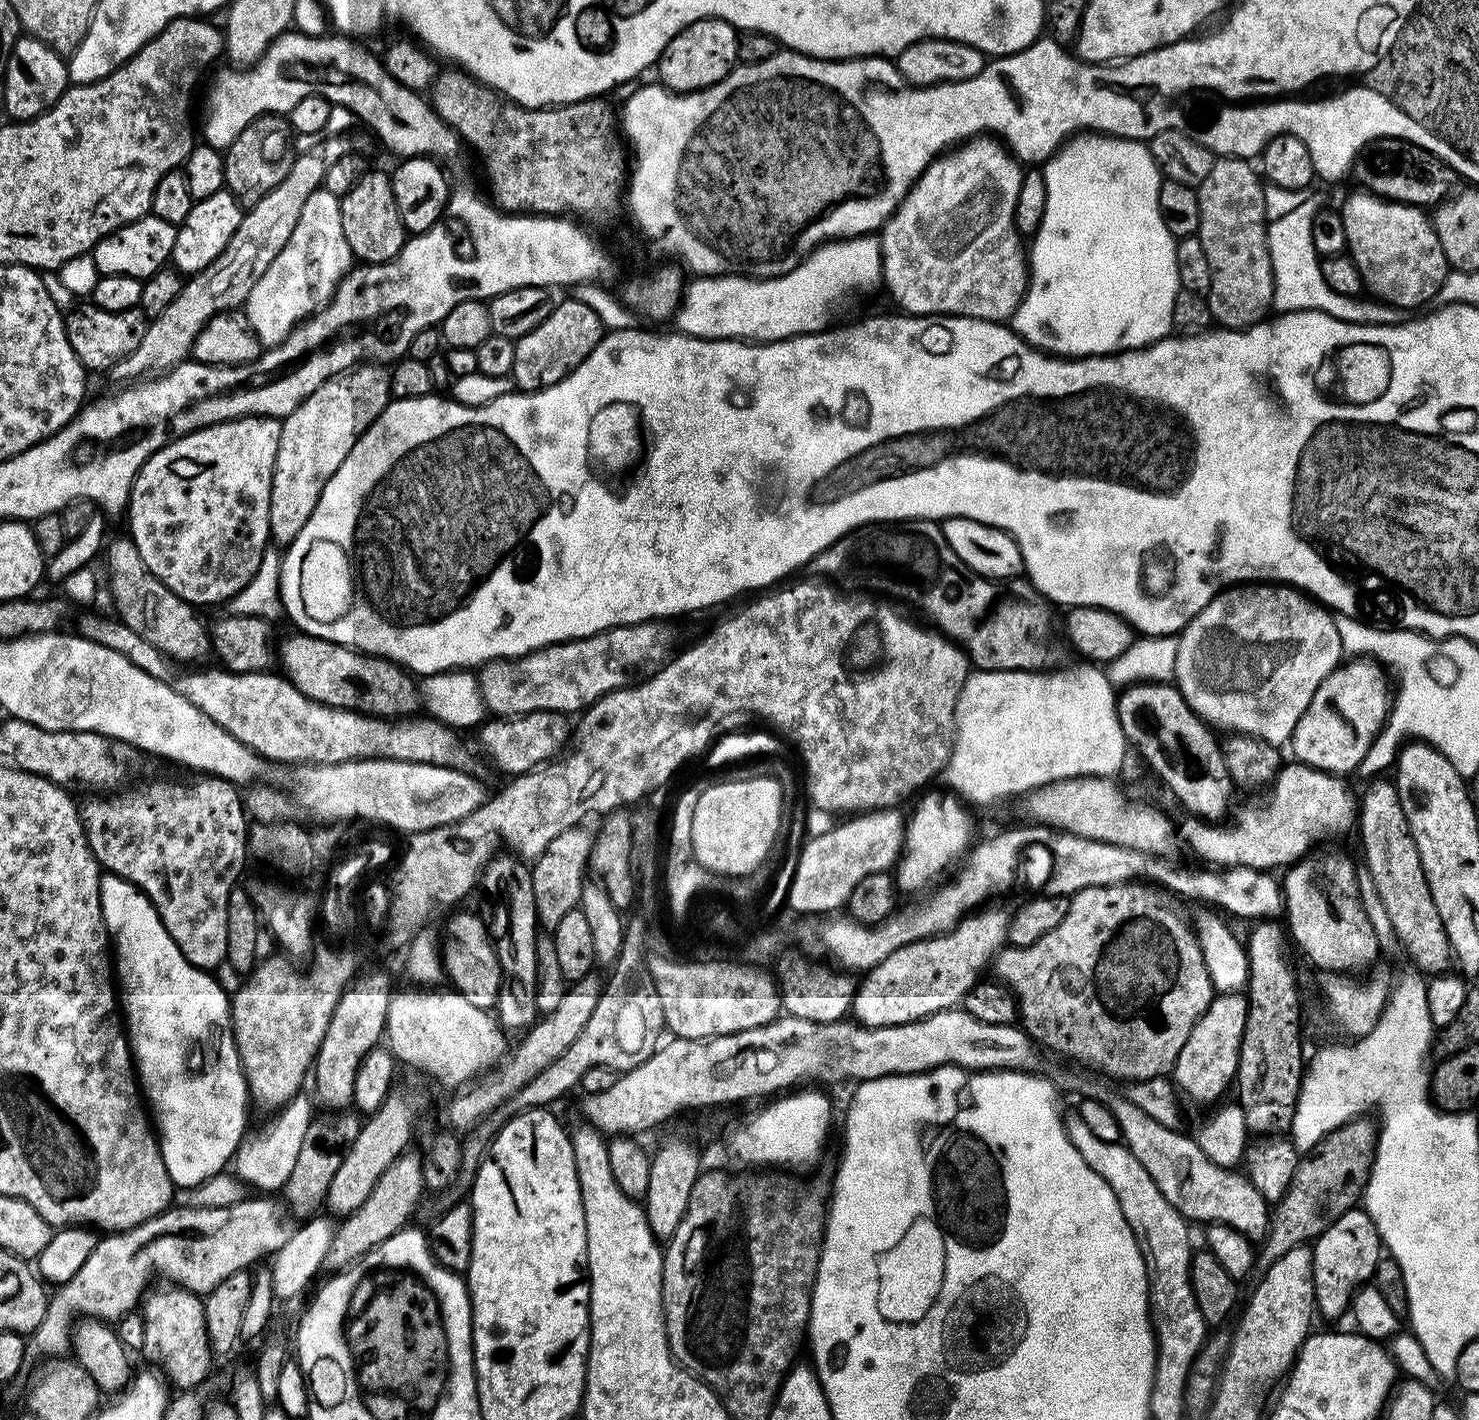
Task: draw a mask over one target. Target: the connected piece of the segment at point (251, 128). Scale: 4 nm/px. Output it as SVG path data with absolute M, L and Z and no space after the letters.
M283 115L256 116L248 125L241 127L231 137L229 148L223 149L224 154L224 187L242 206L257 204L265 198L290 172L294 159L294 133L291 124Z

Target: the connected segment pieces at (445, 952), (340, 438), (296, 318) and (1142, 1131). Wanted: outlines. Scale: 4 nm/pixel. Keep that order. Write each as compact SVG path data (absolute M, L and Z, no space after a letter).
M468 912L456 915L446 928L446 938L441 939L440 953L443 971L455 991L476 1008L491 1011L500 992L501 966L485 919Z
M361 362L322 382L314 394L307 396L289 416L283 417L270 486L270 536L277 545L287 546L298 538L302 526L310 522L310 514L314 514L314 506L318 506L326 482L334 478L338 466L346 462L360 435L390 403L389 375L389 369L379 363Z
M323 186L310 194L302 206L302 218L298 218L298 226L294 226L294 234L290 234L290 242L286 242L286 246L282 246L282 254L278 254L278 258L270 262L270 270L266 270L266 274L262 274L258 282L254 282L246 302L242 305L244 316L250 326L254 326L265 349L281 344L296 329L297 324L319 312L332 299L340 284L340 278L352 271L354 257L350 242L346 242L346 230L342 230L340 202L341 197L330 194Z
M1121 1098L1111 1101L1110 1107L1120 1127L1124 1147L1134 1154L1134 1158L1138 1158L1138 1162L1142 1162L1146 1174L1154 1178L1154 1186L1162 1190L1166 1202L1181 1212L1185 1220L1225 1224L1253 1242L1264 1240L1268 1235L1270 1204L1262 1198L1262 1194L1258 1194L1247 1175L1210 1162L1210 1158L1202 1154L1195 1138L1183 1136L1180 1130L1158 1123L1133 1100Z

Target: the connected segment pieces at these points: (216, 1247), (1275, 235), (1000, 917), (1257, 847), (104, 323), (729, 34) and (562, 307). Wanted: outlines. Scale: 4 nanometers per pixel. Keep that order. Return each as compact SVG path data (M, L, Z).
M250 1196L240 1203L216 1209L172 1206L126 1232L111 1233L101 1237L93 1253L86 1258L85 1265L74 1274L74 1278L61 1285L51 1295L46 1316L27 1339L25 1361L32 1364L44 1355L50 1360L65 1357L71 1351L71 1331L79 1316L105 1322L118 1322L141 1303L147 1291L146 1284L156 1272L177 1287L205 1296L223 1279L249 1269L252 1266L250 1264L266 1254L267 1256L275 1254L288 1242L292 1230L281 1216L283 1207L279 1201L273 1202L270 1199L273 1197L270 1196L258 1197L262 1198Z
M1316 196L1304 200L1301 204L1293 206L1289 212L1284 212L1280 217L1273 219L1268 225L1268 249L1270 250L1270 262L1272 263L1272 281L1274 282L1274 294L1272 295L1272 308L1277 313L1285 312L1325 312L1342 322L1351 324L1373 324L1374 326L1386 326L1387 324L1404 324L1410 319L1409 313L1403 308L1393 308L1391 304L1373 302L1371 299L1343 296L1334 290L1326 282L1326 278L1320 269L1321 257L1314 246L1314 234L1312 233L1312 221L1317 212L1321 211L1322 204Z
M990 907L967 915L947 935L916 940L894 950L880 965L869 969L852 1000L850 1012L856 1015L855 1023L865 1028L894 1026L925 1020L935 1012L963 1005L964 996L987 973L987 968L989 971L990 961L1008 939L1009 913Z
M1294 760L1291 761L1292 764L1285 763L1276 776L1275 780L1273 780L1269 791L1270 792L1270 800L1262 803L1262 804L1254 804L1252 806L1244 807L1238 814L1238 818L1236 820L1236 825L1233 828L1222 828L1223 825L1215 824L1212 822L1207 822L1197 817L1187 817L1186 821L1183 822L1182 826L1179 825L1178 834L1181 838L1181 841L1184 841L1188 844L1189 848L1202 860L1206 861L1207 865L1216 867L1216 868L1229 868L1229 867L1240 867L1244 866L1246 868L1252 868L1261 871L1269 871L1276 870L1274 868L1289 867L1293 864L1296 864L1297 861L1301 859L1309 849L1308 842L1312 838L1318 838L1320 836L1324 836L1326 834L1344 834L1346 833L1352 826L1355 825L1355 822L1358 818L1358 800L1356 794L1348 788L1347 784L1343 781L1345 780L1343 777L1335 776L1333 773L1318 771L1316 768L1310 767L1308 764L1303 764L1300 761Z
M91 302L85 304L85 308L77 307L67 313L64 321L66 338L70 346L74 346L74 354L78 354L85 370L107 373L115 364L122 362L122 358L138 350L138 342L142 342L142 334L146 334L150 320L139 307L111 312Z
M709 18L687 24L662 50L658 61L659 83L669 92L697 92L714 86L737 67L739 45L738 30L724 20Z
M565 298L557 303L550 315L540 325L516 340L514 350L514 366L512 367L511 381L521 393L541 392L543 388L554 386L562 382L579 366L582 361L598 346L604 337L604 324L590 310L590 306L582 306L582 302Z

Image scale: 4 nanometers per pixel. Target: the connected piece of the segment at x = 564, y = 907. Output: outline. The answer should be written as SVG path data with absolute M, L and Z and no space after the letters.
M584 826L571 828L558 834L558 838L554 838L546 851L531 865L536 919L541 929L555 930L566 914L577 911L586 883L584 871L587 873L590 868L593 841L593 833L588 833Z

